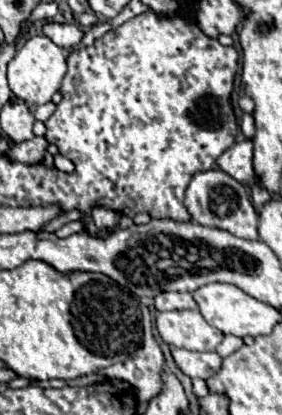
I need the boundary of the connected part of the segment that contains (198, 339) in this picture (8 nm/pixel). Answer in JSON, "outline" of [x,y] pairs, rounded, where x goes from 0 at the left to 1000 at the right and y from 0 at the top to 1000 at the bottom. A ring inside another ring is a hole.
{"outline":[[[582,749],[553,759],[553,793],[596,831],[674,846],[759,846],[794,817],[702,749]]]}

